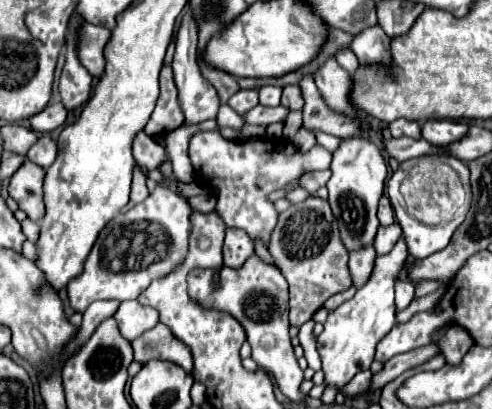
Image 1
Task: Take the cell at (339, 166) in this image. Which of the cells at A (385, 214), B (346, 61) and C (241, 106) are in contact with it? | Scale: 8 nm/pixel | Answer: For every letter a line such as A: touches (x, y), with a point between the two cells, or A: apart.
A: touches (377, 207)
B: apart
C: apart

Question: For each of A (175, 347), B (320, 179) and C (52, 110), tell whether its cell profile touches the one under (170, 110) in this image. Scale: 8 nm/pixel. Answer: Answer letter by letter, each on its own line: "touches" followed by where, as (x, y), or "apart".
A: apart
B: apart
C: apart

